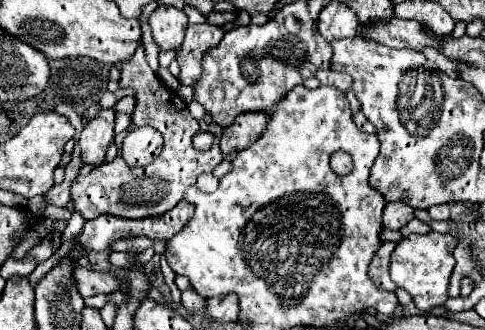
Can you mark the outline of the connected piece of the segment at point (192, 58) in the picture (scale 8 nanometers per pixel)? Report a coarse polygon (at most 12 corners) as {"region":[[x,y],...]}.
{"region":[[189,25],[177,61],[179,85],[195,85],[201,57],[219,45],[223,29]]}

